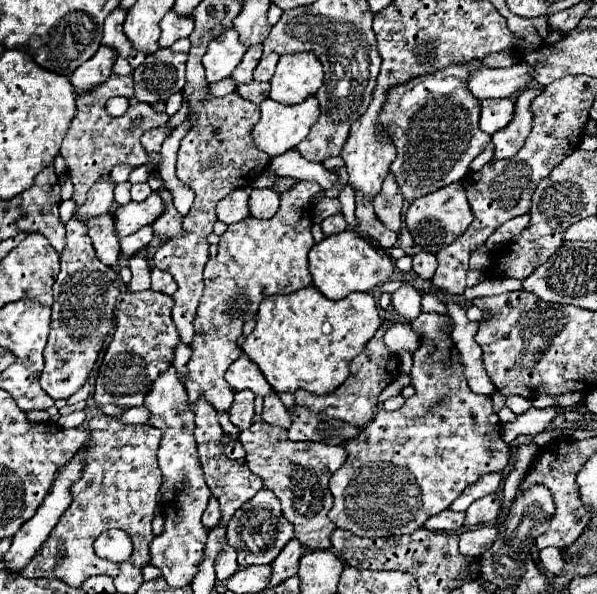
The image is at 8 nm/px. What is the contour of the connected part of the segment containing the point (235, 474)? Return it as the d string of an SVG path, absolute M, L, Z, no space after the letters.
M201 399L195 407L197 407L195 409L195 423L197 423L197 427L195 427L195 439L197 439L199 463L201 463L201 469L203 469L203 477L205 477L207 487L211 489L213 497L219 501L219 507L221 507L221 523L227 525L229 519L233 517L233 513L245 501L249 501L263 485L261 485L261 479L249 471L245 459L231 460L221 451L221 435L223 435L223 429L221 429L221 425L217 421L217 413L213 411L213 407L205 399Z

